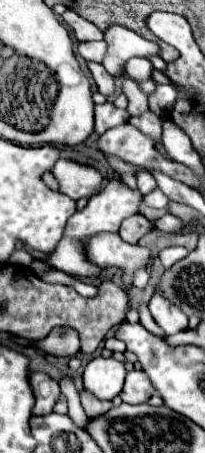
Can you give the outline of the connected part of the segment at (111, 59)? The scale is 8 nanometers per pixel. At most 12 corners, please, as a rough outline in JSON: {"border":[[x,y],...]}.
{"border":[[120,25],[106,29],[108,53],[102,65],[124,79],[132,57],[160,53],[148,41]]}

